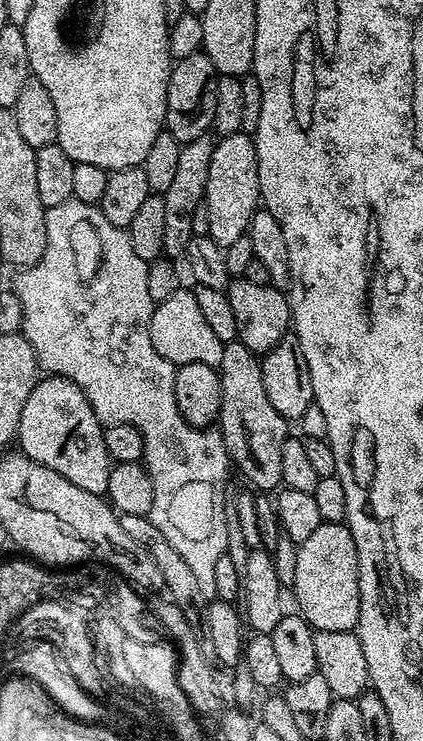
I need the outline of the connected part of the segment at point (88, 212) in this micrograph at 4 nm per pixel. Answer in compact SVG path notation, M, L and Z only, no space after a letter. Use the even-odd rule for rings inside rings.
M73 199L67 200L58 206L47 209L44 217L46 218L46 250L37 264L23 269L17 275L20 277L17 278L16 285L14 285L16 296L22 302L22 314L24 315L22 334L28 339L30 346L34 350L37 365L45 373L54 376L65 376L67 380L74 382L78 386L78 390L82 390L82 394L86 394L86 398L101 424L105 426L110 424L129 424L138 429L142 434L144 439L144 458L142 463L148 469L152 485L154 486L154 502L152 503L150 518L154 522L154 526L158 526L158 530L162 530L166 542L170 542L170 546L174 546L174 550L178 550L178 554L182 554L183 560L190 565L190 570L194 573L204 597L215 597L214 569L216 569L218 558L225 556L228 551L226 518L224 517L224 506L226 503L224 487L228 484L230 461L228 459L228 451L224 445L224 439L219 430L196 428L179 412L178 402L175 400L177 365L171 364L166 358L162 358L162 354L158 354L158 350L154 350L154 342L150 342L150 318L152 317L154 301L150 298L150 290L146 290L146 274L148 273L149 261L138 258L138 254L134 254L134 246L130 246L130 238L127 231L114 226L110 222L106 222L102 210L95 204L78 202Z

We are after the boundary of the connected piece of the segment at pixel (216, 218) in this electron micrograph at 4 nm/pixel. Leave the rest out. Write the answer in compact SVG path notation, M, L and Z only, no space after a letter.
M238 131L229 136L220 136L215 141L215 146L214 154L210 158L210 174L206 178L206 190L204 191L204 204L209 214L209 232L207 236L220 249L225 249L234 246L234 242L238 242L238 238L247 236L250 222L261 207L258 158L256 157L256 141L247 132Z

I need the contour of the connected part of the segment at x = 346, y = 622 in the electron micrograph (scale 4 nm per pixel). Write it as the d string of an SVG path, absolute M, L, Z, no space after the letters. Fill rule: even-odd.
M323 522L296 549L297 566L290 592L296 595L299 615L317 632L355 629L360 613L358 590L358 554L347 523Z

